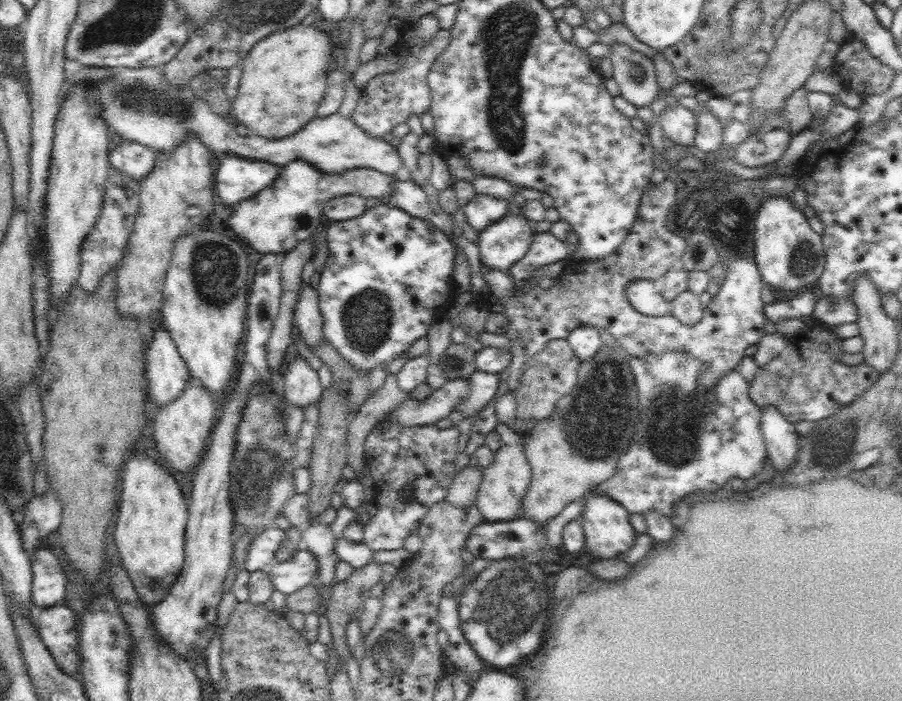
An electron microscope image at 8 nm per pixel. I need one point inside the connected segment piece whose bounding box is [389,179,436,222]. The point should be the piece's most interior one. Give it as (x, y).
(408, 195)

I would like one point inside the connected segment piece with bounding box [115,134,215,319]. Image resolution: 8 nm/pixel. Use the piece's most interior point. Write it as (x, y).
(178, 193)

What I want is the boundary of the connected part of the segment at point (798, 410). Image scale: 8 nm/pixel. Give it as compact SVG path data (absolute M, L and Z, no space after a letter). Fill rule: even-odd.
M808 318L800 331L788 335L787 346L781 354L758 368L749 384L749 394L761 409L776 406L788 422L820 421L832 415L838 407L851 403L877 381L877 374L868 365L846 366L840 362L843 339L834 328Z

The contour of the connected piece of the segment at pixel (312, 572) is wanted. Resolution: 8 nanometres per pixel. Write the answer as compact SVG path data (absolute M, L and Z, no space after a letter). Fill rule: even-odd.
M304 546L295 547L292 558L286 561L274 561L267 568L275 590L290 594L315 582L318 574L318 562L314 554Z

